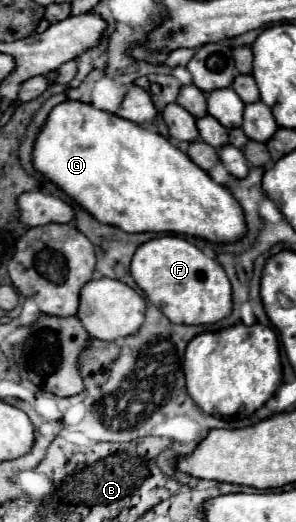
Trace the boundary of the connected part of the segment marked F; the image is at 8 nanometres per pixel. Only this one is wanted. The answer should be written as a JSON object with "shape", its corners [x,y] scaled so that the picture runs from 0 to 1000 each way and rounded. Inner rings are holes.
{"shape":[[[541,452],[473,467],[453,483],[439,525],[574,617],[723,621],[784,598],[784,548],[757,513],[608,452]]]}

